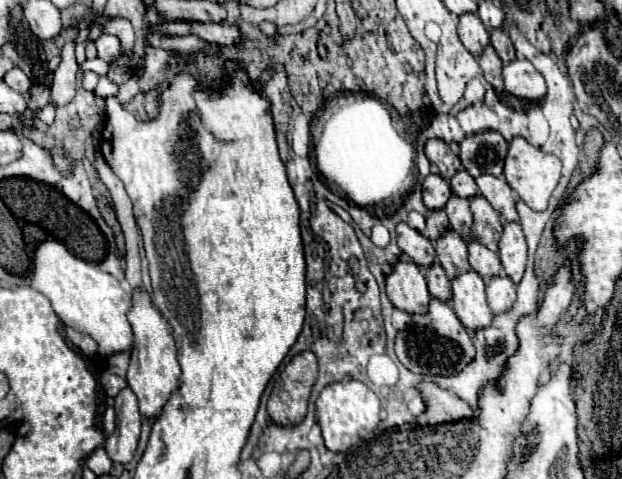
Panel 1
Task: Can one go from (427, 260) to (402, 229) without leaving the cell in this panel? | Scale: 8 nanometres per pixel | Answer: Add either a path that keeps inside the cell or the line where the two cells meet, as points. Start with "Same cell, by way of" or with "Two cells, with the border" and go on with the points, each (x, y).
Same cell, by way of (421, 260), (410, 243)

